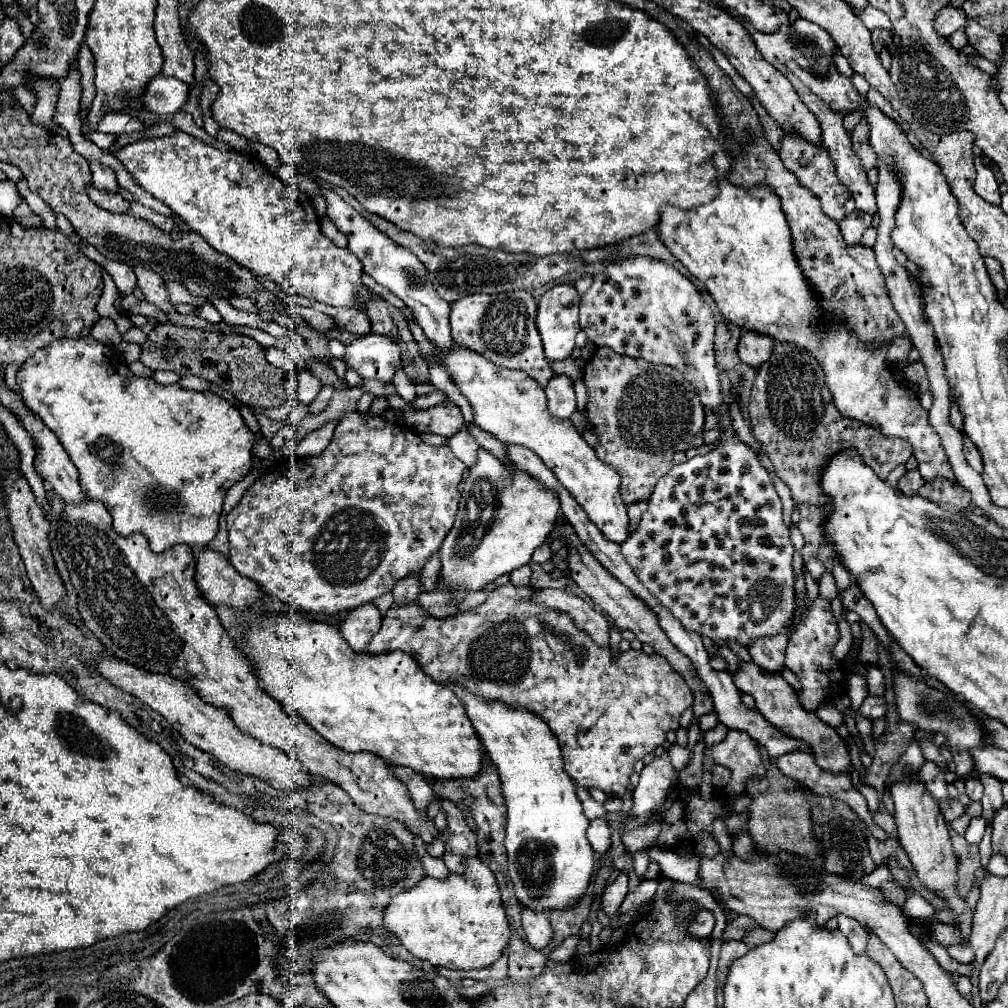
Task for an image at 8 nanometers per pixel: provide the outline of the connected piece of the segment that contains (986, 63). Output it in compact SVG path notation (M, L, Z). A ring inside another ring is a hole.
M968 55L969 61L979 69L993 75L997 72L996 65L980 55Z

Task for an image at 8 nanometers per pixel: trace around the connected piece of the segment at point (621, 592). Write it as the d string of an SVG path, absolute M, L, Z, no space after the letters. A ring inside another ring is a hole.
M558 518L556 524L554 524L554 530L552 530L552 534L550 534L548 538L550 538L550 540L564 540L564 542L566 542L566 548L568 548L568 552L570 552L570 554L568 554L570 576L572 576L572 580L594 600L594 604L596 604L604 614L608 612L610 618L618 624L618 628L628 628L628 630L632 630L640 642L650 644L658 654L662 654L666 660L670 660L672 668L674 668L676 672L680 672L680 674L688 680L690 688L694 690L694 708L692 708L692 710L694 710L694 718L700 718L700 716L708 714L710 710L714 710L708 690L706 690L704 684L700 684L700 680L696 678L696 672L694 672L690 660L668 640L666 632L664 632L664 630L660 628L660 624L658 624L658 616L656 616L648 606L640 604L640 600L636 600L636 598L628 592L628 588L624 588L624 584L620 584L620 582L592 556L592 552L588 552L588 548L580 542L578 534L574 532L572 524L570 524L566 518Z

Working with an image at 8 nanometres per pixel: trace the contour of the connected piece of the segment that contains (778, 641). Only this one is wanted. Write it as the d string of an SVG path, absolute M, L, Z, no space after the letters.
M786 632L776 638L756 640L756 644L752 644L750 648L753 662L772 674L780 674L784 670L784 656L786 656L788 640L790 636Z

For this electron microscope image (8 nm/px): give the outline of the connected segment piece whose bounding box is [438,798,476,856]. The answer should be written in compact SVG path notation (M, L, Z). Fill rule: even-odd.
M438 798L440 802L440 812L446 814L446 822L448 822L448 832L454 836L464 836L468 840L468 852L466 856L476 856L476 836L474 832L468 828L464 814L450 802L444 798Z

